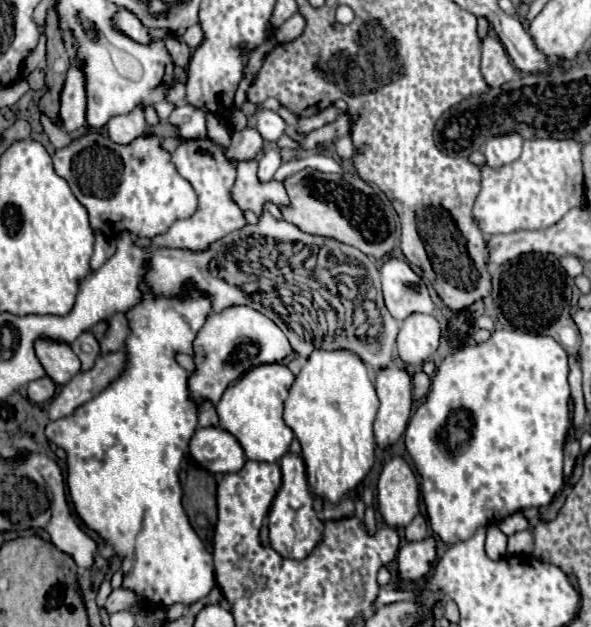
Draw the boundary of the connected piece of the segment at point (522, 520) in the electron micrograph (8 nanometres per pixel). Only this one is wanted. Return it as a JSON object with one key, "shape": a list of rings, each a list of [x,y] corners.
{"shape":[[[515,512],[515,514],[507,516],[505,520],[501,520],[497,526],[499,526],[499,530],[501,530],[503,534],[511,536],[511,534],[515,534],[515,532],[519,532],[519,530],[527,530],[527,528],[529,528],[529,520],[527,520],[521,512]]]}

